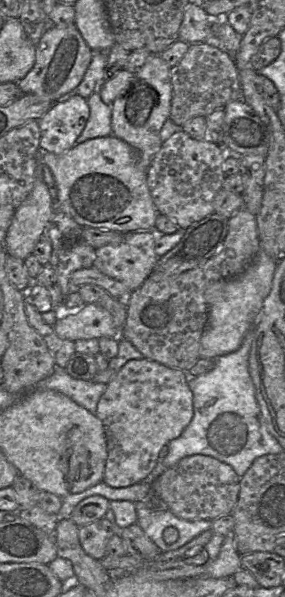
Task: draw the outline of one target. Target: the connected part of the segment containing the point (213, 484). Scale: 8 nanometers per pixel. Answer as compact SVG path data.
M202 454L184 457L166 469L152 483L152 493L175 516L188 520L214 520L232 514L240 491L240 477L235 470L214 457Z

